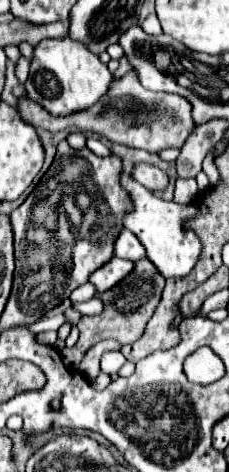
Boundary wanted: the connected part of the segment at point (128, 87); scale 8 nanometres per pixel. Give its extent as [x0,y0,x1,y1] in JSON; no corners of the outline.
[18,70,196,154]

